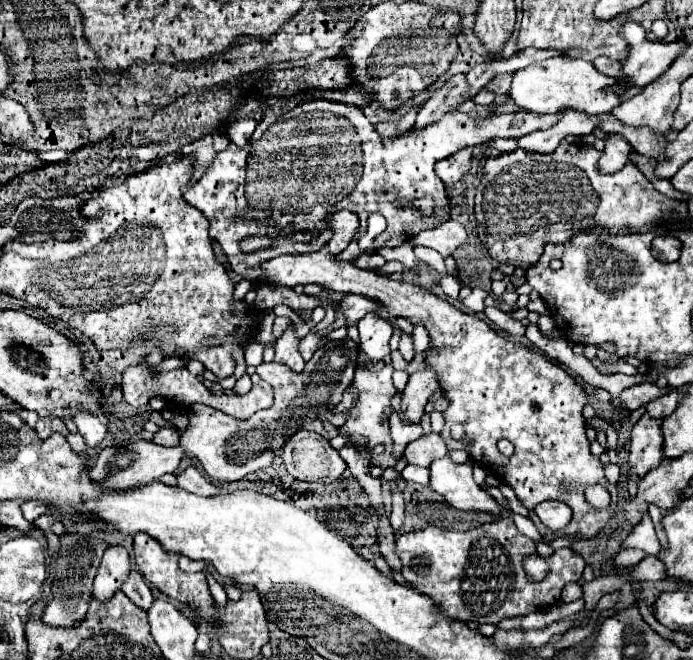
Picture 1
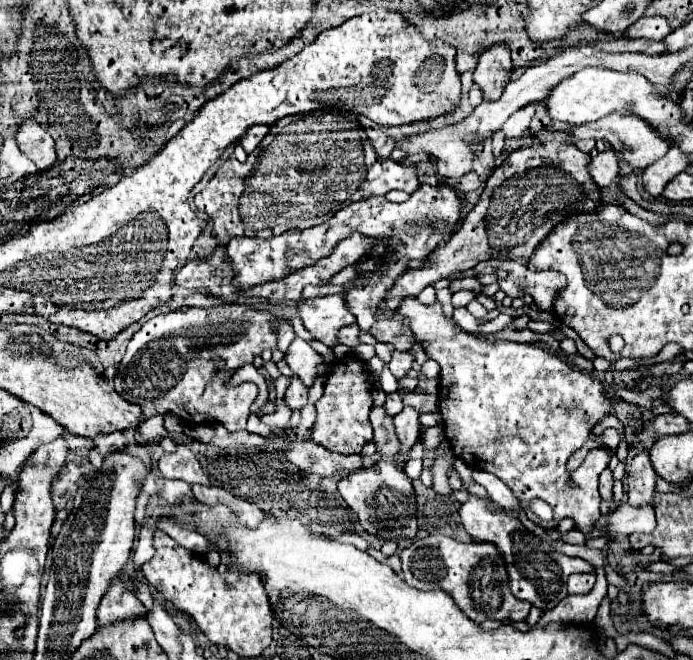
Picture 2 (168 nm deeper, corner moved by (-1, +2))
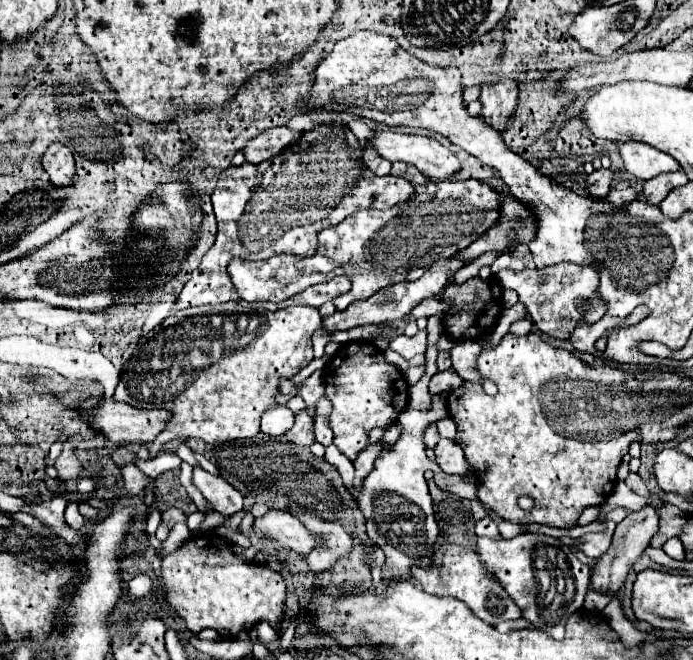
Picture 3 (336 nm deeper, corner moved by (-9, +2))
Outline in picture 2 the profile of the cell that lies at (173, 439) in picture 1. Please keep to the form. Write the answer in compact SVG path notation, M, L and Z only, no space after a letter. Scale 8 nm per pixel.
M179 443L177 445L177 451L175 453L165 453L161 459L159 459L159 471L165 479L181 479L181 481L187 481L189 485L211 485L209 477L203 473L199 461L195 459L195 455L183 445Z

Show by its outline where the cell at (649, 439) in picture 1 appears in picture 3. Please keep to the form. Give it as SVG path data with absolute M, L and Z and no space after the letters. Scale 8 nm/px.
M645 505L645 507L641 507L639 511L629 513L629 515L617 525L615 535L613 535L613 543L611 543L609 551L599 557L597 567L591 571L591 587L597 589L597 591L609 589L609 591L617 593L619 587L623 585L627 573L631 571L633 563L635 563L635 561L639 559L639 555L649 547L649 541L651 541L651 537L657 533L657 529L659 529L657 507Z

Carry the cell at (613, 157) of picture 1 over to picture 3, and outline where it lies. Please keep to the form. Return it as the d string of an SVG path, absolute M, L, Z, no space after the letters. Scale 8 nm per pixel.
M601 167L601 169L593 171L593 173L587 177L589 195L593 195L593 197L597 197L597 199L605 197L605 195L611 191L613 179L615 179L615 173L613 173L611 167L609 167L609 169L603 169L603 167Z

